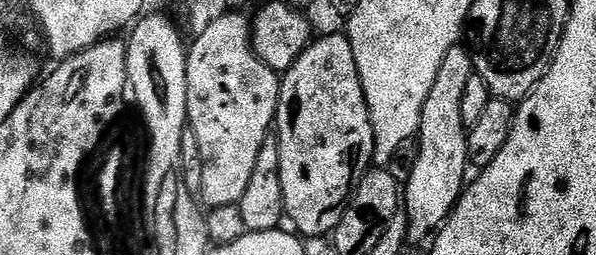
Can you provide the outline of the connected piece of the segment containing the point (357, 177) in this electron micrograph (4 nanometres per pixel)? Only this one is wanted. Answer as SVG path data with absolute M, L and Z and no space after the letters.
M347 34L313 38L298 57L298 61L294 61L294 65L290 65L290 69L283 72L274 135L280 144L285 216L290 223L292 219L291 226L301 236L331 236L342 221L344 211L349 207L359 182L373 166L374 129L370 125L370 113L366 97L362 93L362 81L358 77L358 64L354 61L354 49Z

